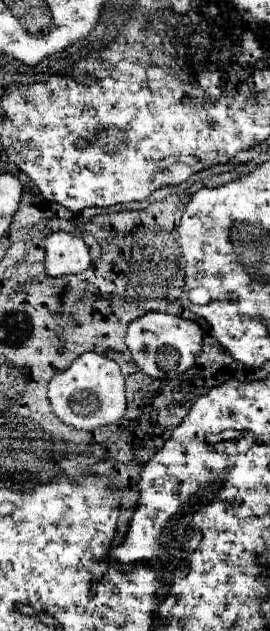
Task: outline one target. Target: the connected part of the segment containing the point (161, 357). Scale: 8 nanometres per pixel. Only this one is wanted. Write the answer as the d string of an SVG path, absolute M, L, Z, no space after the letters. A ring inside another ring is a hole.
M152 311L130 323L126 345L140 371L150 375L152 379L172 379L194 365L202 349L202 329L196 321Z

